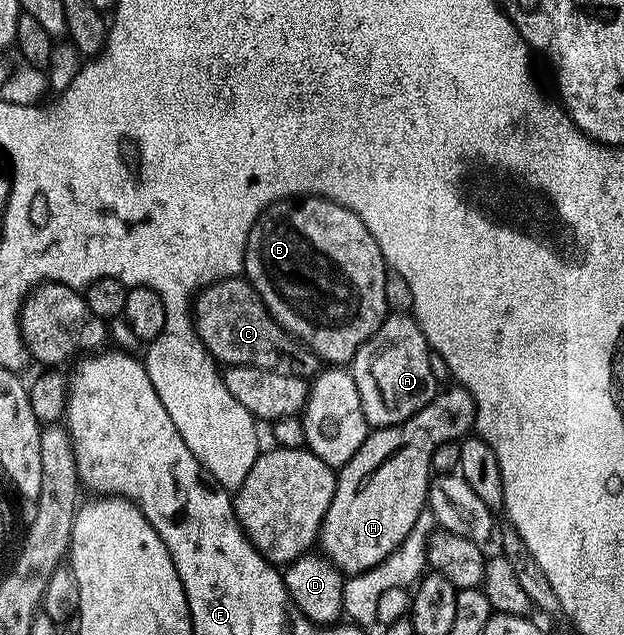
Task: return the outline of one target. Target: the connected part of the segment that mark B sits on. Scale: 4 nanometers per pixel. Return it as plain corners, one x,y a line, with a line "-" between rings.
309,196
307,198
281,200
278,204
271,204
257,218
256,225
250,230
250,238
244,251
244,272
252,287
262,298
264,305
267,306
268,313
280,323
280,326
292,336
295,336
301,344
307,346
311,352
316,353
321,361
332,366
347,365
356,355
357,350
380,329
380,323
384,321
385,315
389,311
386,302
386,265
378,242
374,242
370,230
366,230
366,226
354,213
338,206
333,200
322,200
318,196

